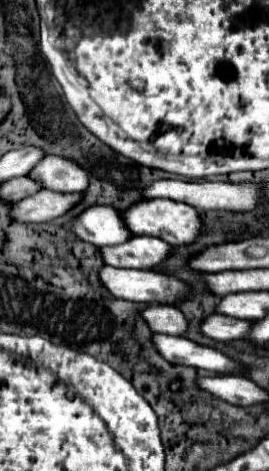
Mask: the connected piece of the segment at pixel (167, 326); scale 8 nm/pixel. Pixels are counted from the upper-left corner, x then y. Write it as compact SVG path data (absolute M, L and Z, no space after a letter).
M169 304L147 306L141 310L141 316L143 316L145 324L151 326L153 332L181 336L187 330L185 316L175 306L169 306Z

